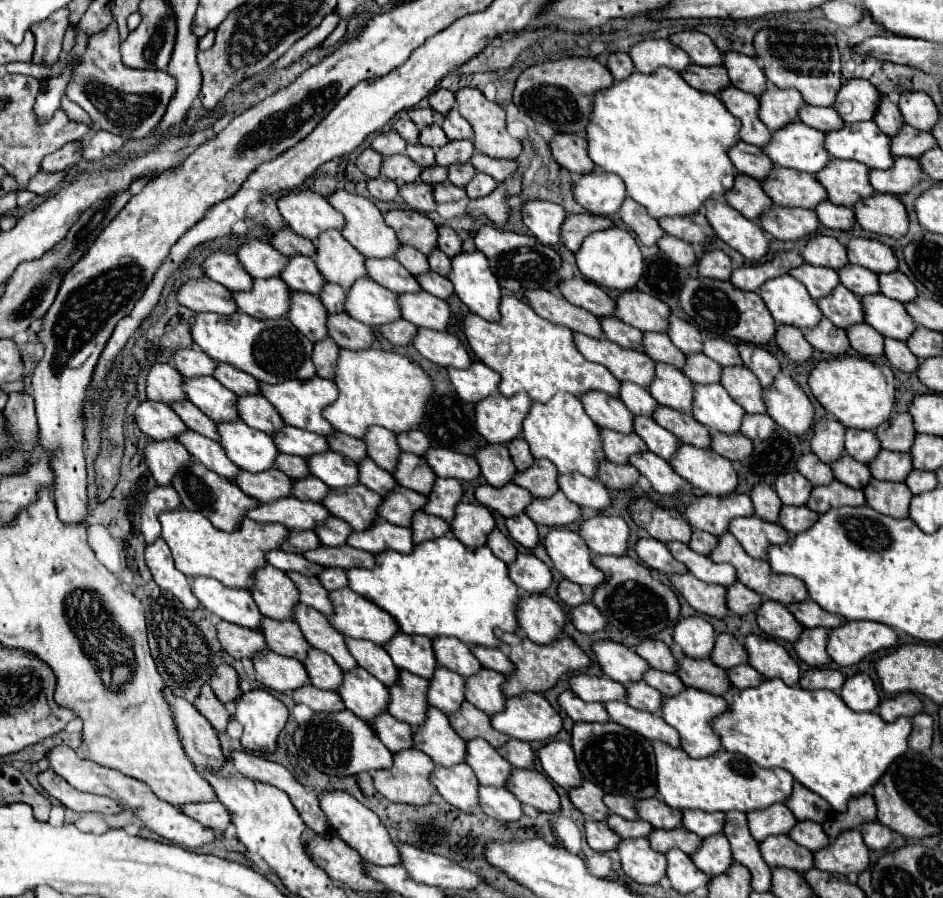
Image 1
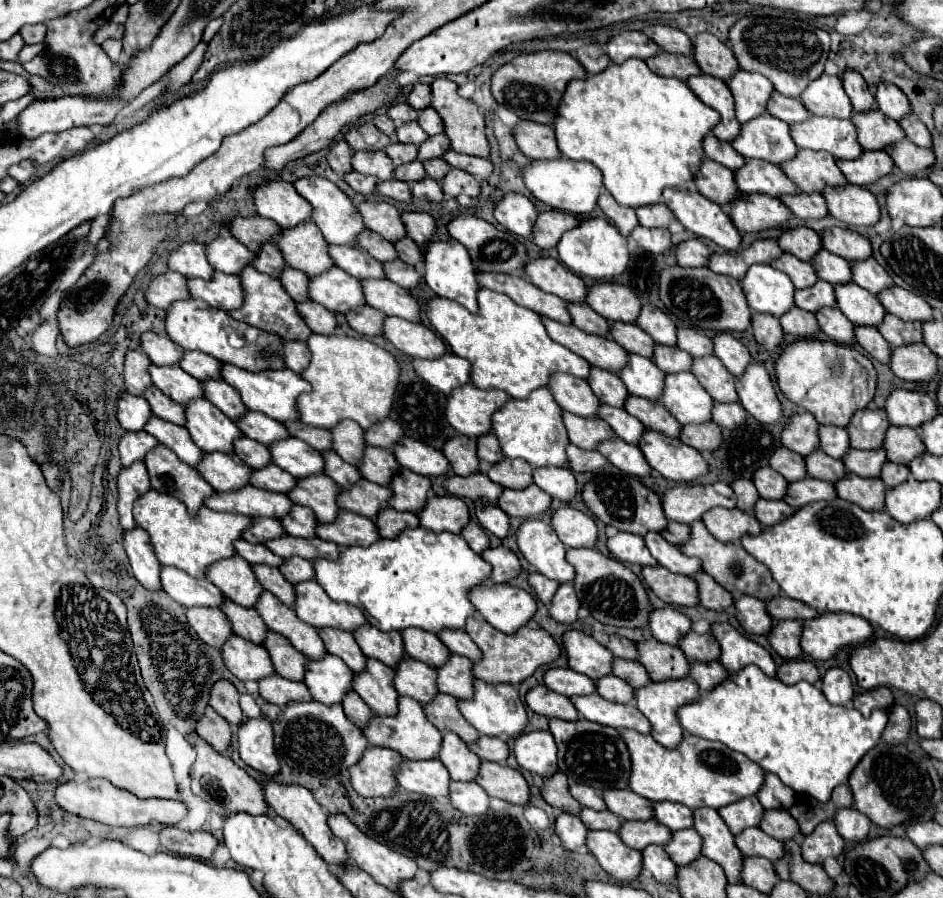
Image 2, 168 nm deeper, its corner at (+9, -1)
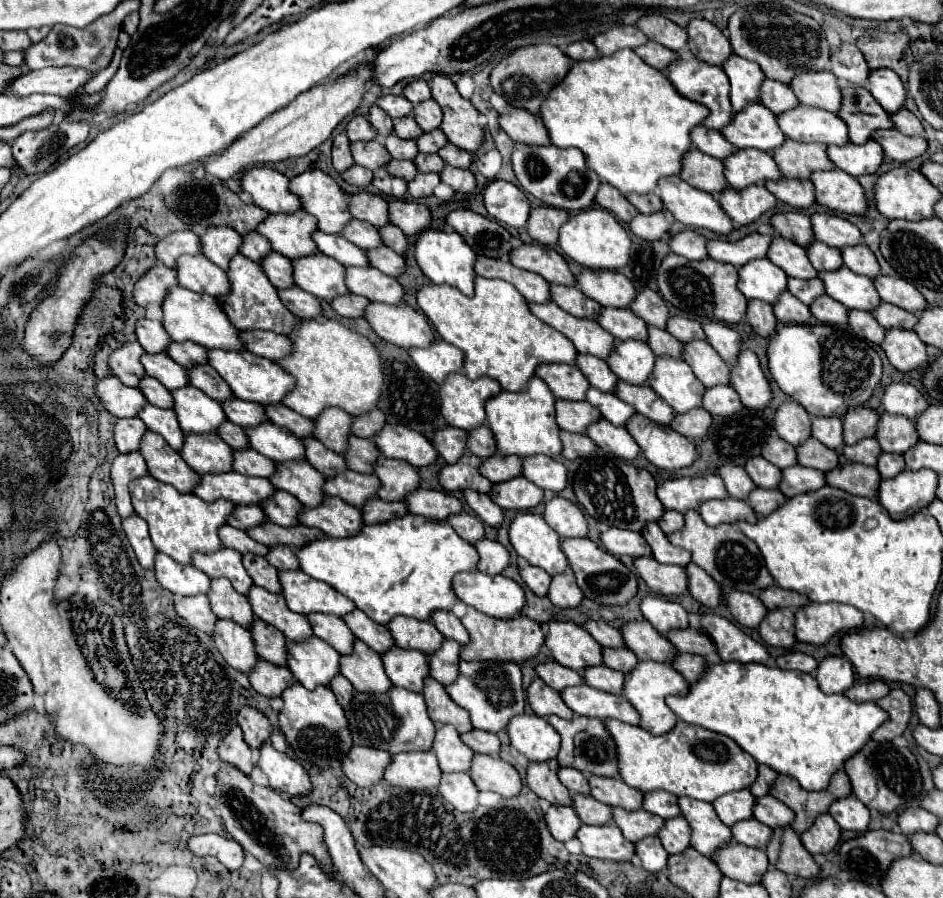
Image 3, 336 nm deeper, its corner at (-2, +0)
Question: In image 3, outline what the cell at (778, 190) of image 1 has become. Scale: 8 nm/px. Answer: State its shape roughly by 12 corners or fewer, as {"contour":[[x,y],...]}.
{"contour":[[737,150],[723,160],[731,188],[779,180],[767,152]]}

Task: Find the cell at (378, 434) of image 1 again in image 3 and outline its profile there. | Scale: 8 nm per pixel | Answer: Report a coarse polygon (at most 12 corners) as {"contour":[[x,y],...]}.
{"contour":[[325,408],[315,440],[343,454],[351,434],[351,414]]}

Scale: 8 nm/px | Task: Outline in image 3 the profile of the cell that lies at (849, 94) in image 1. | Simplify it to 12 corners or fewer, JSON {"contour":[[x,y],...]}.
{"contour":[[801,72],[791,90],[805,106],[839,112],[841,92],[829,72]]}

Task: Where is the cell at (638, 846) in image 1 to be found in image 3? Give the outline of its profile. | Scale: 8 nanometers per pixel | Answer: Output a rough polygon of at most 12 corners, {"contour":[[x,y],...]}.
{"contour":[[611,822],[583,824],[575,836],[591,858],[631,860],[635,846]]}

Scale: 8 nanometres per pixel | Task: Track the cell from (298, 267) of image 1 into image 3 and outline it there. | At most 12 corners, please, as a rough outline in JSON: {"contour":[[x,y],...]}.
{"contour":[[259,232],[243,238],[239,252],[259,262],[271,244]]}

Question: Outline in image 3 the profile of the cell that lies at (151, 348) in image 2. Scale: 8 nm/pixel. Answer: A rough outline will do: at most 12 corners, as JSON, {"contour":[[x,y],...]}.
{"contour":[[137,320],[135,336],[149,354],[165,352],[163,324]]}

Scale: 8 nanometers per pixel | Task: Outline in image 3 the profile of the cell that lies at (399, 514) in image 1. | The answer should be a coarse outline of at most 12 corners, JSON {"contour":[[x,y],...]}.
{"contour":[[345,470],[325,478],[323,492],[361,508],[379,490],[371,474]]}

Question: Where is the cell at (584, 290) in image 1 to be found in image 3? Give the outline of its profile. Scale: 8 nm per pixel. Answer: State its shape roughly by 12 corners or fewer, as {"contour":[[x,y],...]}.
{"contour":[[521,244],[509,260],[549,284],[575,284],[567,260],[549,246]]}

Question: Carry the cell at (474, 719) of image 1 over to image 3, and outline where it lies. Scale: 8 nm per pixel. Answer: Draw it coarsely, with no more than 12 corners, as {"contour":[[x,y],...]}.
{"contour":[[429,678],[423,688],[435,726],[451,724],[459,734],[473,726],[445,688]]}

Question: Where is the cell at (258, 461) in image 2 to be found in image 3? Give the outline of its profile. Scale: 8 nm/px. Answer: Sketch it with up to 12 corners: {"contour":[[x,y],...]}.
{"contour":[[223,424],[219,438],[233,450],[249,448],[245,430],[237,424]]}

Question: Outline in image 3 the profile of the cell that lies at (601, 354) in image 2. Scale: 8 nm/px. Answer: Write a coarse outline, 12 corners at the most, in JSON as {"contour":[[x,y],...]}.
{"contour":[[553,304],[529,310],[573,342],[577,352],[607,358],[615,338],[595,320]]}

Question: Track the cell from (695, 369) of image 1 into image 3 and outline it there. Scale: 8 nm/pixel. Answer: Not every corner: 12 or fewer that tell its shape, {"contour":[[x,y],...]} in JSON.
{"contour":[[651,328],[647,346],[655,356],[681,358],[683,344],[663,328]]}

